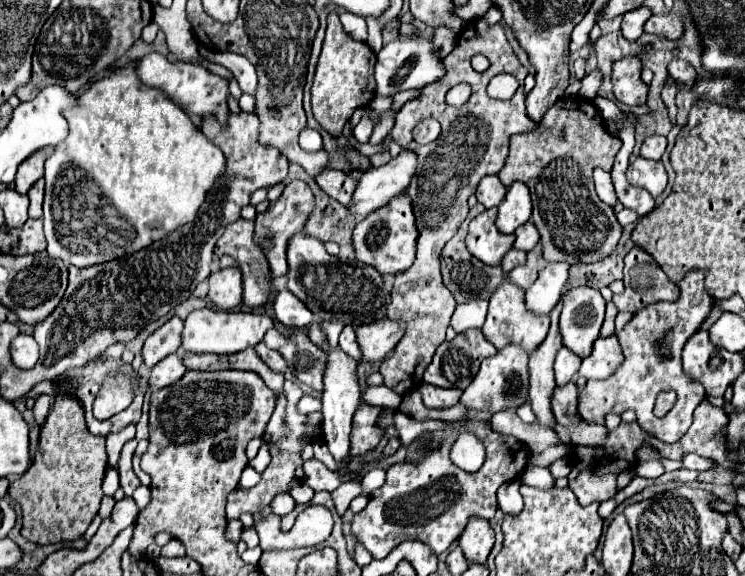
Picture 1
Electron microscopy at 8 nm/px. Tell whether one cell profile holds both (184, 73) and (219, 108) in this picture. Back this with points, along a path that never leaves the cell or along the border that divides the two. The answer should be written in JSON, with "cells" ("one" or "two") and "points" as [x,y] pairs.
{"cells":"one","points":[[213,107]]}

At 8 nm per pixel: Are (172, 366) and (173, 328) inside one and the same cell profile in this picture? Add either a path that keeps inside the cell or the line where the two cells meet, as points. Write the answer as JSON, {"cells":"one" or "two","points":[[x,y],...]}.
{"cells":"two","points":[[152,369],[154,368],[154,366],[156,366],[156,364],[161,363],[163,359],[166,359],[166,356],[179,352]]}

